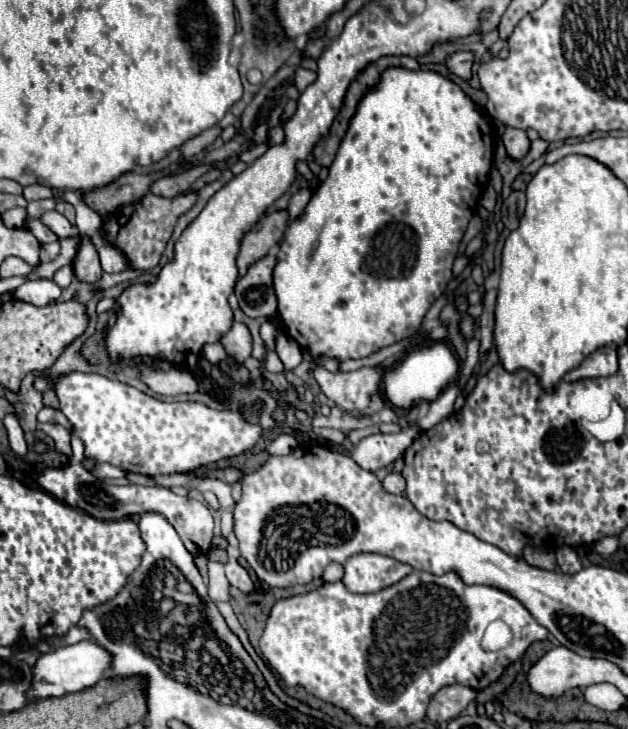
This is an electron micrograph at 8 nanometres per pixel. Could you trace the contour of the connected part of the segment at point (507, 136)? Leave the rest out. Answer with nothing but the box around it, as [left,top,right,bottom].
[502,127,530,159]

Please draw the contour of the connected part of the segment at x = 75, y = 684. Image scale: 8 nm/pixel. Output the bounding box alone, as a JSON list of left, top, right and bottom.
[28,641,112,697]

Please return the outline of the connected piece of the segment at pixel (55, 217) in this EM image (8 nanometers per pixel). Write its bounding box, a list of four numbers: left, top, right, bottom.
[40,210,78,239]

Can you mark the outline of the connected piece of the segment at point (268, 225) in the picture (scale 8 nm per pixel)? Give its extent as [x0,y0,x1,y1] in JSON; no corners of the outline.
[236,211,288,277]

